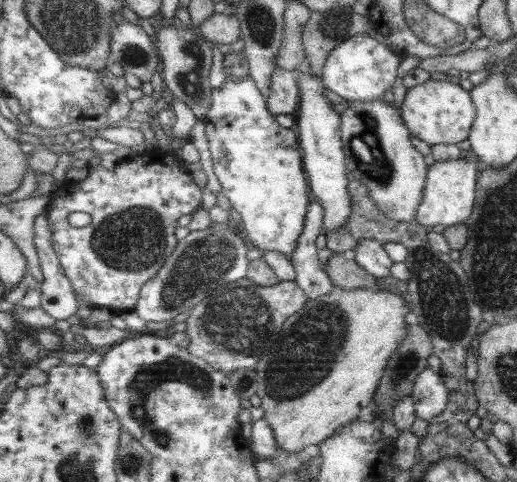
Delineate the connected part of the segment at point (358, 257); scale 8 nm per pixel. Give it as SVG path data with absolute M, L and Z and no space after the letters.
M359 239L349 254L368 275L372 275L375 279L388 277L393 262L385 254L380 242L373 239Z

